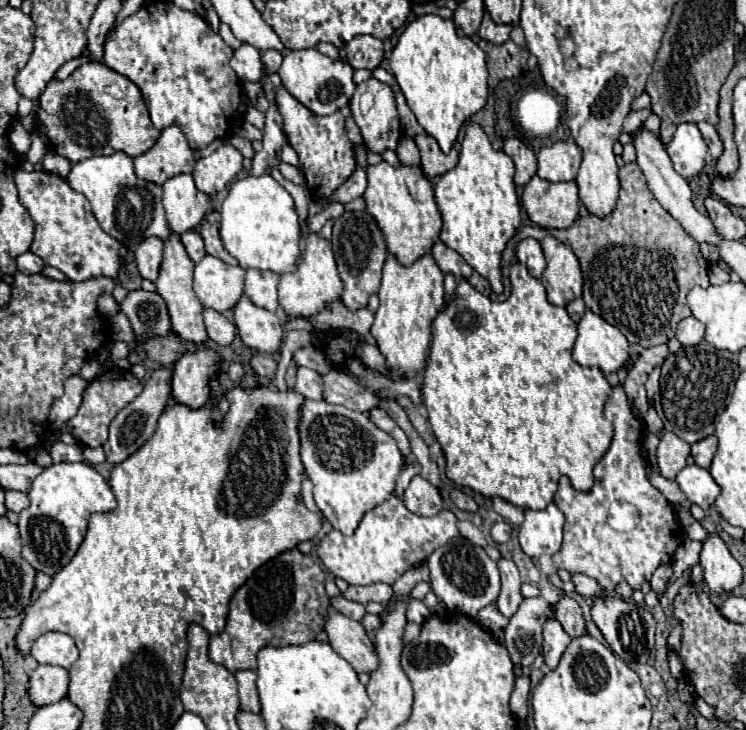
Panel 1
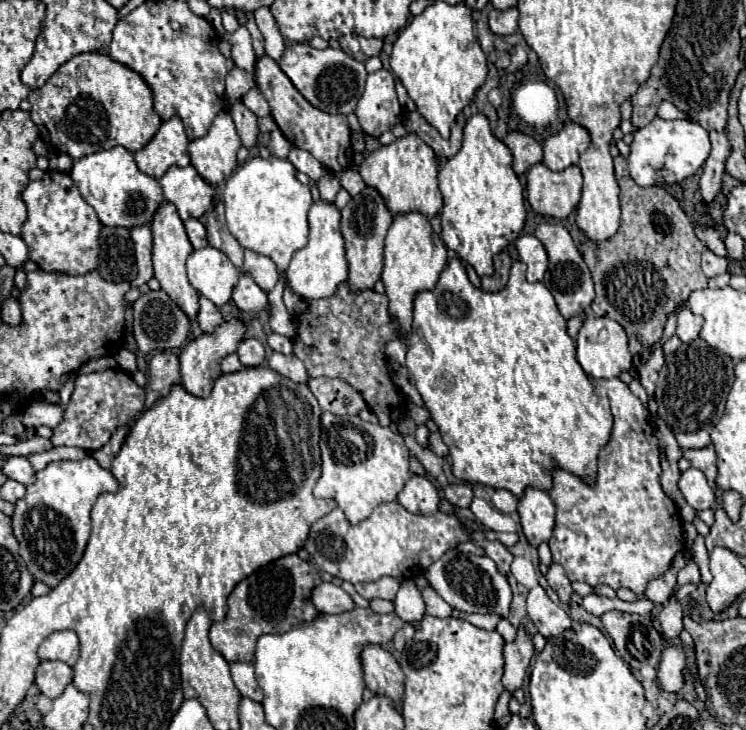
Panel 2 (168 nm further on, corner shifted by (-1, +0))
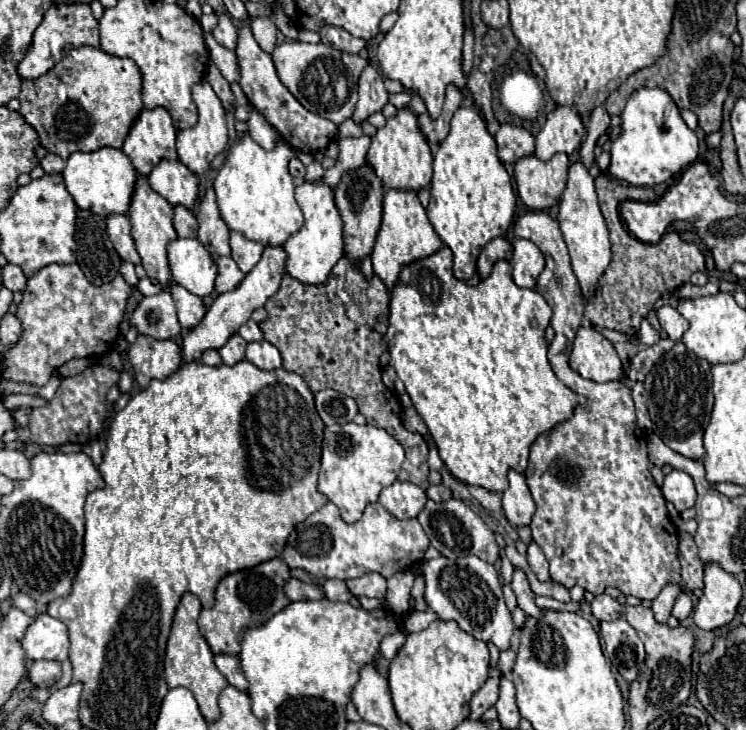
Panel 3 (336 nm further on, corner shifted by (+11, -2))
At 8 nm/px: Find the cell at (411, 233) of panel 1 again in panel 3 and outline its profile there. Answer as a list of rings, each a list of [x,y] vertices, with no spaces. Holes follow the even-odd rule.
[[[398,109],[394,119],[388,119],[382,129],[378,129],[376,137],[366,155],[366,163],[374,169],[378,179],[386,189],[400,189],[400,191],[422,191],[430,187],[432,179],[432,153],[430,147],[420,135],[416,115],[408,109]]]

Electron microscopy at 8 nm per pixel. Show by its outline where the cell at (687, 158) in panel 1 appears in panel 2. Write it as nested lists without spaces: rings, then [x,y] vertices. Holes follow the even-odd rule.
[[[654,117],[646,127],[634,131],[634,141],[630,143],[628,155],[628,169],[632,179],[642,187],[680,183],[686,177],[692,177],[702,167],[708,153],[708,131],[696,121],[664,121],[660,117]]]

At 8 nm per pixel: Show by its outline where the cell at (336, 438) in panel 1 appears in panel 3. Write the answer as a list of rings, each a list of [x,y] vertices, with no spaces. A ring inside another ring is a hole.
[[[356,423],[330,425],[324,429],[320,463],[318,491],[340,509],[340,515],[346,523],[356,523],[362,517],[364,507],[372,501],[378,501],[382,487],[392,485],[398,477],[398,471],[404,463],[404,449],[380,427]]]

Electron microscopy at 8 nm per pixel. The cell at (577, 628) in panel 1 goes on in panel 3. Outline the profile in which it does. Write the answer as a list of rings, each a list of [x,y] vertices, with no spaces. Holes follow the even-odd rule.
[[[532,541],[528,545],[528,555],[526,555],[532,571],[536,573],[536,577],[540,581],[550,581],[550,575],[548,575],[548,559],[544,557],[544,553],[540,551],[540,547],[536,547],[536,543]]]

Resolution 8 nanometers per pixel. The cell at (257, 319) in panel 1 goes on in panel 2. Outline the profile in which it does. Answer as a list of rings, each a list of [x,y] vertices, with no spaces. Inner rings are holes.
[[[240,273],[240,279],[232,291],[232,299],[242,313],[260,313],[268,307],[266,293],[252,281],[252,277]]]

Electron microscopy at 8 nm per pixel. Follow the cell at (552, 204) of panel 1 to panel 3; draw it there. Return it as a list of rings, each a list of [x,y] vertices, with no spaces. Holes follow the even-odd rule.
[[[560,153],[554,155],[550,161],[540,161],[534,155],[518,159],[514,165],[514,179],[516,179],[516,187],[518,187],[518,195],[522,199],[522,203],[532,209],[532,211],[544,211],[550,209],[554,205],[558,205],[564,189],[566,189],[566,181],[568,181],[568,155]]]

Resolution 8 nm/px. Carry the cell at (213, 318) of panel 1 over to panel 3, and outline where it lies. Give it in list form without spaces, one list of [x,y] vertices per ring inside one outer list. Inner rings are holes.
[[[174,283],[170,287],[170,293],[174,297],[174,303],[176,303],[176,309],[178,309],[178,321],[180,321],[182,329],[196,327],[202,321],[202,317],[206,315],[204,301],[198,295],[192,295],[190,291],[186,291],[178,283]]]

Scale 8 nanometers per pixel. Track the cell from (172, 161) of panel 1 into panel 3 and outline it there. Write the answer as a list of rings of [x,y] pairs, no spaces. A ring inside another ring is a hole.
[[[162,107],[144,109],[134,121],[122,151],[142,177],[148,177],[162,159],[178,161],[176,127],[168,111]]]

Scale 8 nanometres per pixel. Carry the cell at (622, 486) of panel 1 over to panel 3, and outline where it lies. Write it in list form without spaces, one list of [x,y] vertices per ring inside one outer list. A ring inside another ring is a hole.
[[[528,211],[526,215],[522,215],[522,217],[516,221],[516,225],[514,225],[514,235],[532,241],[532,243],[544,253],[544,259],[546,259],[546,267],[544,267],[544,271],[542,271],[540,277],[538,277],[536,289],[542,293],[542,297],[546,299],[546,303],[548,303],[548,305],[552,307],[552,311],[554,311],[554,315],[552,315],[552,319],[550,319],[550,325],[552,325],[552,329],[556,331],[556,337],[554,337],[554,341],[550,343],[550,349],[548,349],[548,359],[550,359],[550,363],[552,363],[552,369],[554,369],[556,377],[558,377],[566,387],[570,387],[574,393],[578,393],[578,395],[582,395],[582,397],[588,399],[588,401],[586,401],[586,407],[584,407],[584,405],[578,405],[578,407],[574,409],[574,415],[572,415],[570,421],[560,423],[560,425],[556,425],[552,431],[540,435],[540,437],[534,441],[534,445],[530,447],[530,463],[528,463],[528,469],[526,469],[526,483],[528,483],[528,487],[530,487],[530,493],[532,493],[534,501],[536,501],[536,513],[534,513],[534,517],[532,517],[530,529],[532,529],[534,541],[536,541],[538,547],[544,551],[544,555],[546,555],[546,559],[548,559],[548,563],[550,563],[550,579],[552,579],[554,583],[564,585],[564,587],[580,585],[582,589],[586,589],[586,591],[590,591],[590,593],[594,593],[594,595],[602,595],[606,587],[616,587],[616,589],[620,589],[624,595],[634,595],[634,597],[638,597],[638,599],[648,599],[648,601],[654,601],[666,583],[676,581],[676,583],[680,583],[682,589],[684,589],[684,583],[682,583],[682,579],[680,579],[680,563],[678,563],[678,557],[676,557],[676,553],[678,553],[678,531],[676,531],[676,525],[674,525],[674,523],[670,521],[670,517],[668,517],[662,491],[660,491],[660,487],[658,487],[658,485],[654,483],[654,479],[652,479],[652,473],[650,473],[652,463],[648,461],[648,449],[646,449],[646,439],[644,439],[646,435],[644,435],[644,431],[640,433],[640,427],[636,425],[634,401],[632,401],[630,389],[628,389],[624,383],[620,383],[620,381],[596,383],[596,381],[584,379],[584,377],[580,377],[578,373],[574,373],[574,371],[570,369],[570,365],[568,365],[568,355],[570,355],[570,351],[572,351],[572,339],[574,339],[574,335],[576,335],[576,329],[582,325],[584,297],[582,297],[582,289],[580,289],[580,285],[578,285],[578,279],[576,279],[574,271],[572,271],[570,257],[568,257],[568,249],[566,249],[566,245],[564,245],[560,227],[558,227],[558,223],[556,223],[548,213],[544,213],[544,211]]]

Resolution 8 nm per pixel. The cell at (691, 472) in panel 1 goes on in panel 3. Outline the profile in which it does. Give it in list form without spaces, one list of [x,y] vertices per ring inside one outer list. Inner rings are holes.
[[[674,469],[672,473],[668,473],[664,477],[664,485],[662,485],[662,495],[666,501],[674,503],[674,507],[678,511],[690,509],[696,503],[696,489],[694,489],[694,481],[688,473]]]

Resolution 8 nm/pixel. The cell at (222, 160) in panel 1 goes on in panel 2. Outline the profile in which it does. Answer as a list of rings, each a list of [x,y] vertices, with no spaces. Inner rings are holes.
[[[220,111],[208,133],[188,143],[192,165],[210,185],[218,185],[238,167],[236,151],[242,147],[228,111]]]

